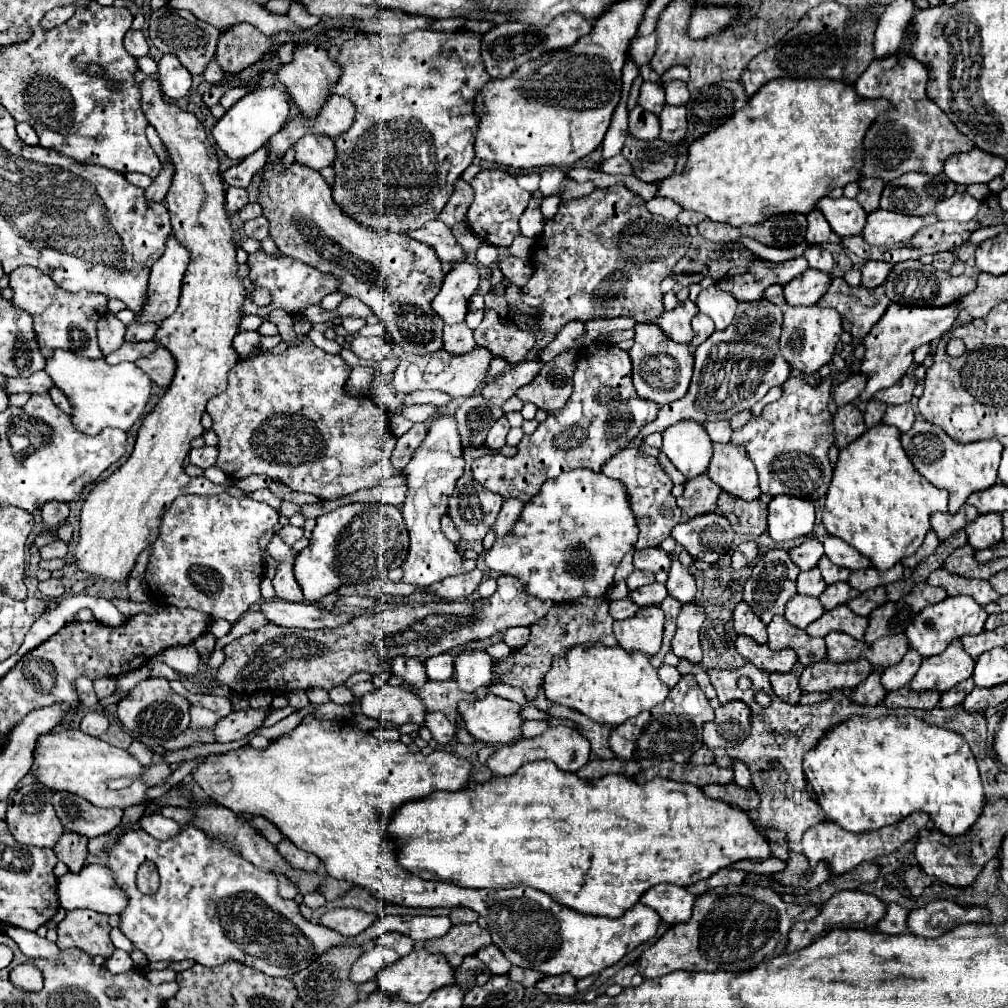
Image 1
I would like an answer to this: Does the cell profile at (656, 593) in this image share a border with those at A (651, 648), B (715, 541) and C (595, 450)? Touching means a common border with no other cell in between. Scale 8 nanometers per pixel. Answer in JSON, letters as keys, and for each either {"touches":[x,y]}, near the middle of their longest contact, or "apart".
{"A":{"touches":[650,605]},"B":"apart","C":"apart"}

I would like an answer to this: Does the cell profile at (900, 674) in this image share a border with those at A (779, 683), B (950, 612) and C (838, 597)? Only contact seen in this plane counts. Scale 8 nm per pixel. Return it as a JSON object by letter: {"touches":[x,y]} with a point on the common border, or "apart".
{"A":"apart","B":{"touches":[917,653]},"C":"apart"}

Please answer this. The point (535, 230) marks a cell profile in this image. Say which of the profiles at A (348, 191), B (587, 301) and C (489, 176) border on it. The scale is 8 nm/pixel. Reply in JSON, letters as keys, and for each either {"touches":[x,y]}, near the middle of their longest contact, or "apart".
{"A":"apart","B":{"touches":[542,232]},"C":{"touches":[521,216]}}

